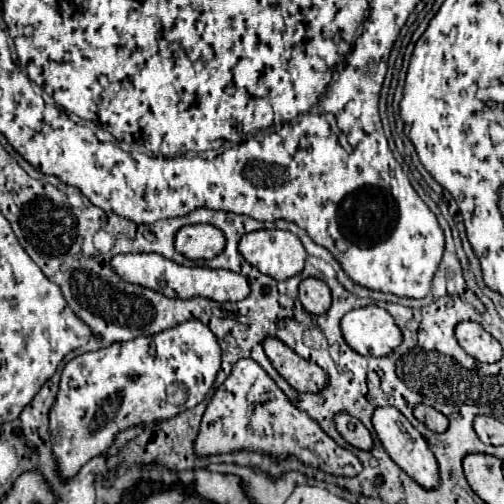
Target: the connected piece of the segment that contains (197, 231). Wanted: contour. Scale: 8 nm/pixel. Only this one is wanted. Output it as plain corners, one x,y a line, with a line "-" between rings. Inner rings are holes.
207,224
183,226
175,236
175,248
189,260
209,260
223,252
225,236
219,228

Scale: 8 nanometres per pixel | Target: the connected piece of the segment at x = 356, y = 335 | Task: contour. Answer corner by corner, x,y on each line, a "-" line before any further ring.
379,306
347,312
341,318
341,330
347,344
361,356
389,356
403,342
399,326
391,314

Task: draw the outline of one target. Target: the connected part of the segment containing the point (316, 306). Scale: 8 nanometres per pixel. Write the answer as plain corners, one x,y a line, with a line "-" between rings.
307,278
299,286
299,302
309,314
325,314
331,308
331,290
323,280

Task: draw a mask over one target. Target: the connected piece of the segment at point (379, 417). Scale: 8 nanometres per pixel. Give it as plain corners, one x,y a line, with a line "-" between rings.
393,406
375,410
373,426
375,426
375,432
377,432
383,448
387,450
391,460
401,470
405,470
419,486
423,486
427,490
433,490
433,488
439,486
439,466
437,466
437,460
435,460
433,452
431,452
431,448
427,446
425,438
411,426
411,422
407,422
407,418
403,418
403,414
399,414
399,410
395,410

